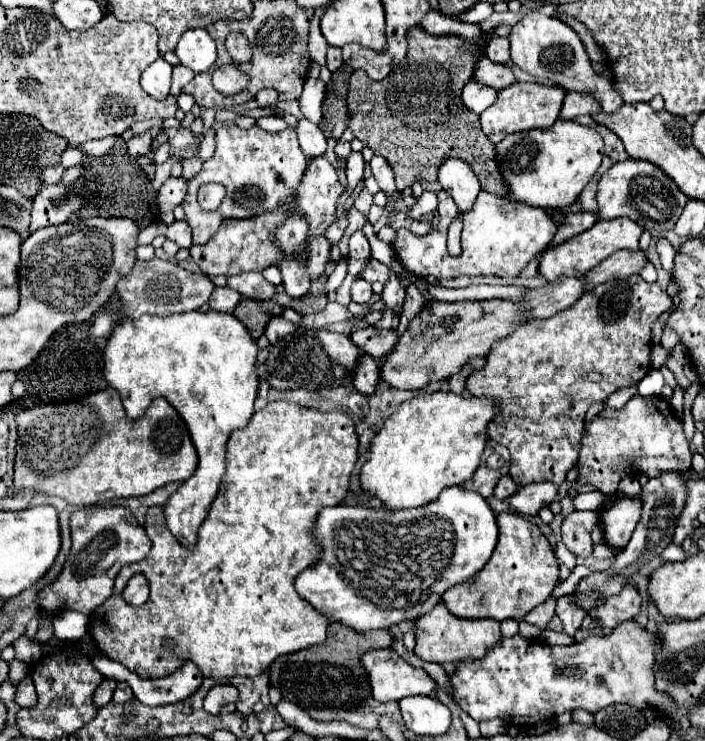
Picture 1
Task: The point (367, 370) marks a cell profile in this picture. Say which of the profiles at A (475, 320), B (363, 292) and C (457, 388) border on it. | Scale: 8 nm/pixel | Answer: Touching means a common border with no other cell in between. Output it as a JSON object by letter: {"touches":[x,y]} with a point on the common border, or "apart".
{"A":{"touches":[378,375]},"B":"apart","C":"apart"}

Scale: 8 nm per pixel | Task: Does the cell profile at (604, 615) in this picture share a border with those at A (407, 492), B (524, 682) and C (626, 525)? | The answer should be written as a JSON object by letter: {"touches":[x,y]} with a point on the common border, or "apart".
{"A":"apart","B":{"touches":[620,624]},"C":"apart"}

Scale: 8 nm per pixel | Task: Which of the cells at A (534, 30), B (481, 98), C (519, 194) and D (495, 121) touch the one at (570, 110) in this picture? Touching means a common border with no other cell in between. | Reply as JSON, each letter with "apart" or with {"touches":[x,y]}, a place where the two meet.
{"A":{"touches":[589,94]},"B":"apart","C":{"touches":[567,120]},"D":{"touches":[561,105]}}

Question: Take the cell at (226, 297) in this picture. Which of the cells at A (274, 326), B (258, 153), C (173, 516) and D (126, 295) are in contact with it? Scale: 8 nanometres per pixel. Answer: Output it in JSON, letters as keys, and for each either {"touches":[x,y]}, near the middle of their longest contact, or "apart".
{"A":"apart","B":"apart","C":{"touches":[220,311]},"D":{"touches":[210,294]}}

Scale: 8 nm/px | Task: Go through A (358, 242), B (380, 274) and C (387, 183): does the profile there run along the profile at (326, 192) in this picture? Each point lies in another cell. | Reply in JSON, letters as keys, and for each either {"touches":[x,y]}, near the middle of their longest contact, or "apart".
{"A":"apart","B":"apart","C":"apart"}

